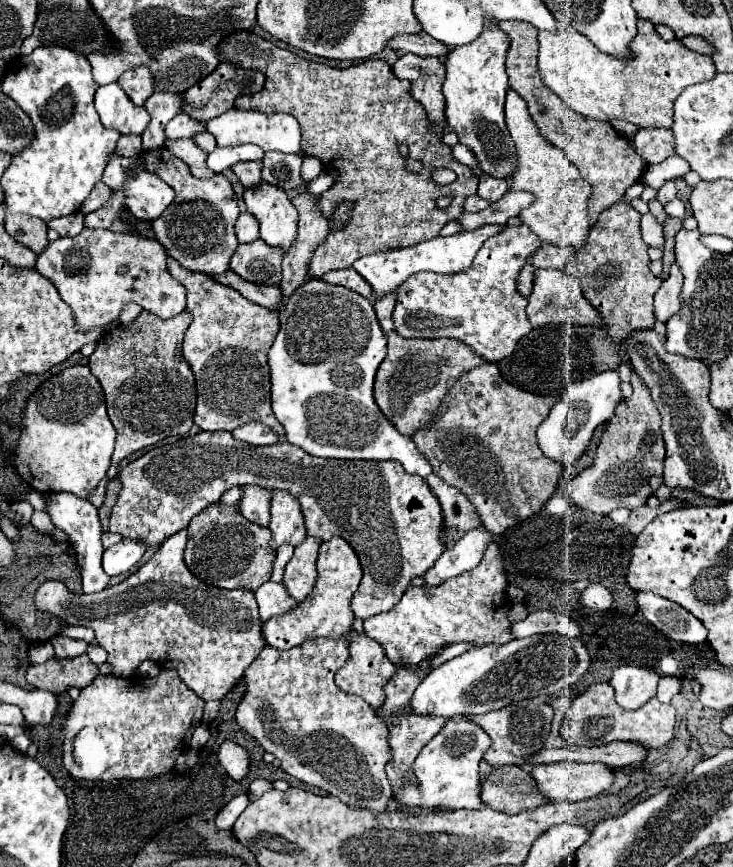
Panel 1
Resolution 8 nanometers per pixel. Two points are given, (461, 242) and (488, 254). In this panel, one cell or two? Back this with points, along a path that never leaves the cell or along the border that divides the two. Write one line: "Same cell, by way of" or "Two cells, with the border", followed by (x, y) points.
Two cells, with the border (397, 289), (407, 278), (419, 272), (429, 271), (451, 275), (467, 271), (472, 266), (479, 248), (491, 236), (498, 234), (501, 226)

